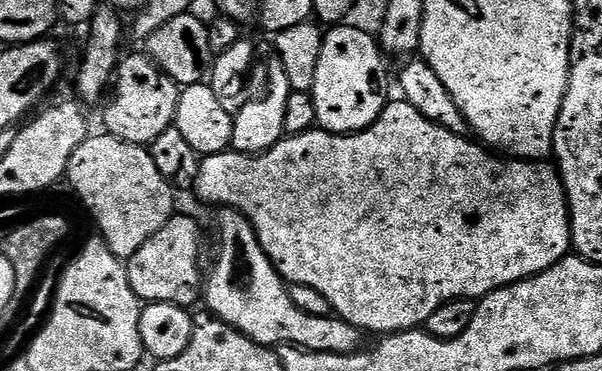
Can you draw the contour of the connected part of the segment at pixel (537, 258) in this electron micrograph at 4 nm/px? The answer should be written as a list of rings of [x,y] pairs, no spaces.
[[[396,99],[393,105],[392,102],[385,104],[382,115],[360,133],[337,135],[317,127],[308,133],[285,136],[264,153],[225,151],[204,157],[200,162],[200,174],[196,176],[194,193],[215,207],[234,209],[248,218],[265,255],[271,259],[272,266],[280,272],[285,282],[314,287],[314,291],[326,295],[326,303],[330,303],[335,316],[368,335],[404,333],[407,329],[423,326],[424,321],[430,319],[438,307],[442,307],[442,303],[463,297],[479,299],[493,293],[495,289],[504,289],[528,277],[537,277],[554,263],[569,256],[572,249],[572,219],[568,216],[568,197],[564,194],[564,183],[555,164],[547,160],[505,159],[475,140],[459,137],[438,123],[430,123],[426,115],[418,115],[418,111],[414,111],[414,107],[410,107],[410,103],[403,99]]]

